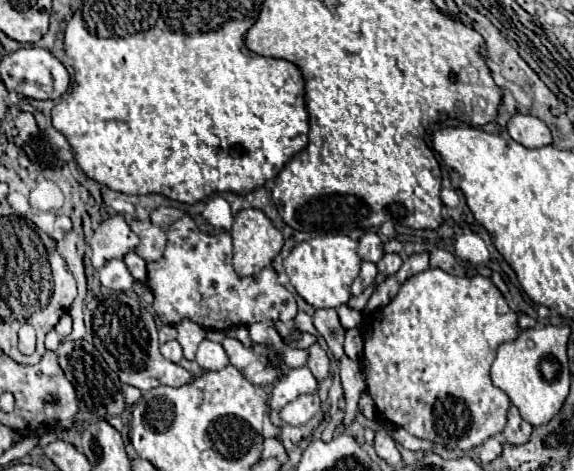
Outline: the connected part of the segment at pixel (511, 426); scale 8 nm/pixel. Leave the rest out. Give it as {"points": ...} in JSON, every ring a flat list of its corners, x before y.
{"points":[[510,406,508,412,508,424,504,428,504,438,510,446,522,446,524,442,528,442,530,434,532,434,532,426,520,416,520,412,516,410,516,406]]}

